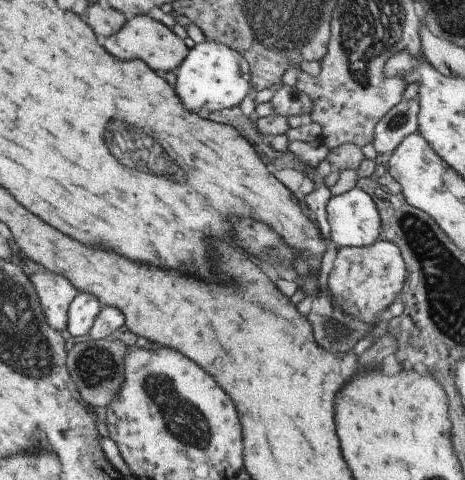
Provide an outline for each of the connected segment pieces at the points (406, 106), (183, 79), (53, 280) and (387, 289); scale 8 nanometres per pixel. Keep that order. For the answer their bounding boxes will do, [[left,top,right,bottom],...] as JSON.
[[372,98,419,152],[176,41,253,112],[32,272,81,332],[328,241,407,323]]

